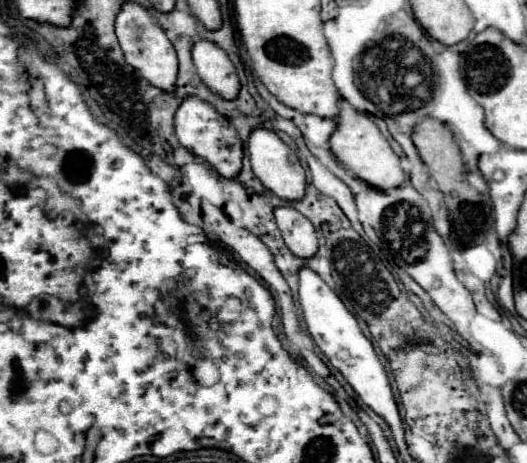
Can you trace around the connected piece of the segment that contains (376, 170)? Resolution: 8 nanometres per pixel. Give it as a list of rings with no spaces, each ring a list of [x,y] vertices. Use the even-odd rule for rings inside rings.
[[[345,100],[339,102],[339,110],[341,112],[337,118],[337,130],[331,136],[331,150],[337,156],[337,160],[357,178],[369,182],[379,190],[397,188],[405,180],[405,172],[401,168],[399,156],[391,150],[393,138],[385,120],[370,114],[359,114]]]

